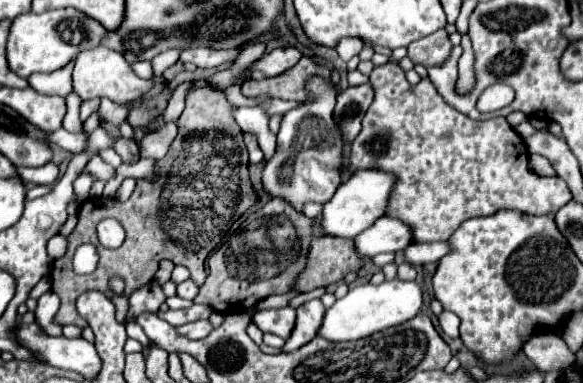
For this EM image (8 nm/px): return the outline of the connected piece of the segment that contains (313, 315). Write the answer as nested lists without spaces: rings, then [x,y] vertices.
[[[310,300],[310,302],[298,306],[296,312],[298,312],[296,326],[294,326],[290,338],[286,340],[286,344],[282,346],[282,352],[294,352],[300,346],[308,344],[312,338],[316,338],[316,332],[322,326],[324,306],[320,300]]]

